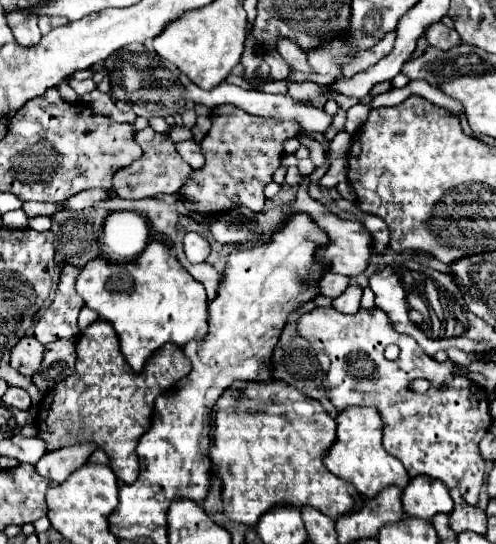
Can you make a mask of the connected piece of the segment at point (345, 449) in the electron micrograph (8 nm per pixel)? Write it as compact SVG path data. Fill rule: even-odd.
M357 406L347 408L337 416L337 440L325 458L327 468L335 476L351 482L365 498L375 498L387 486L397 486L403 490L411 480L403 464L383 450L381 436L383 436L383 422L375 408L357 408Z

